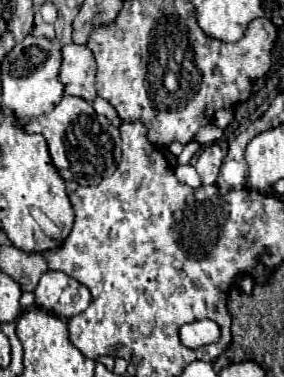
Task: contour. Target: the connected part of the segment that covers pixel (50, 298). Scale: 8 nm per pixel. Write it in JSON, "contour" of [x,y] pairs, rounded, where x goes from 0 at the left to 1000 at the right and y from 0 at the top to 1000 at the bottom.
{"contour":[[[169,716],[148,737],[141,737],[141,753],[134,764],[120,769],[120,785],[127,785],[127,812],[148,817],[148,822],[169,822],[183,828],[190,838],[211,838],[211,844],[246,844],[246,838],[268,838],[282,828],[296,828],[296,817],[317,806],[317,775],[310,764],[296,764],[289,753],[261,748],[261,764],[275,769],[282,780],[282,796],[246,806],[246,812],[218,812],[211,806],[211,785],[225,775],[225,764],[239,764],[261,743],[218,721],[190,721],[190,716]]]}

